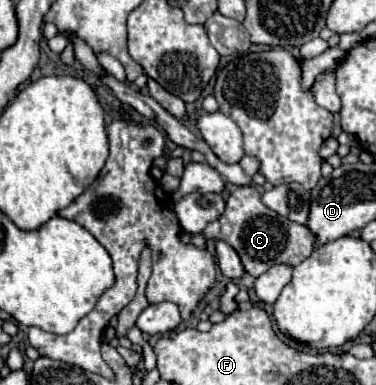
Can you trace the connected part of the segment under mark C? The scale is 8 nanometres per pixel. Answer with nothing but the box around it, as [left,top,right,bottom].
[202,186,314,276]

